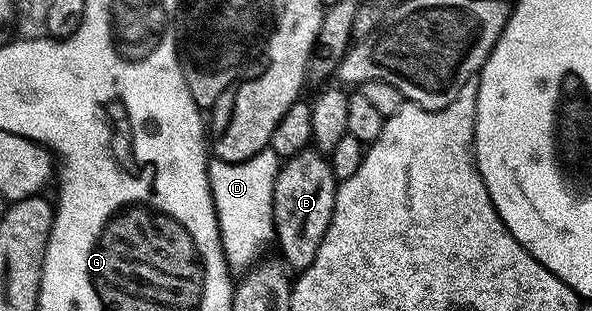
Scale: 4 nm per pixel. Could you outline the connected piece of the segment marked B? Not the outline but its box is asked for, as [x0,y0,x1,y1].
[273,147,338,271]

